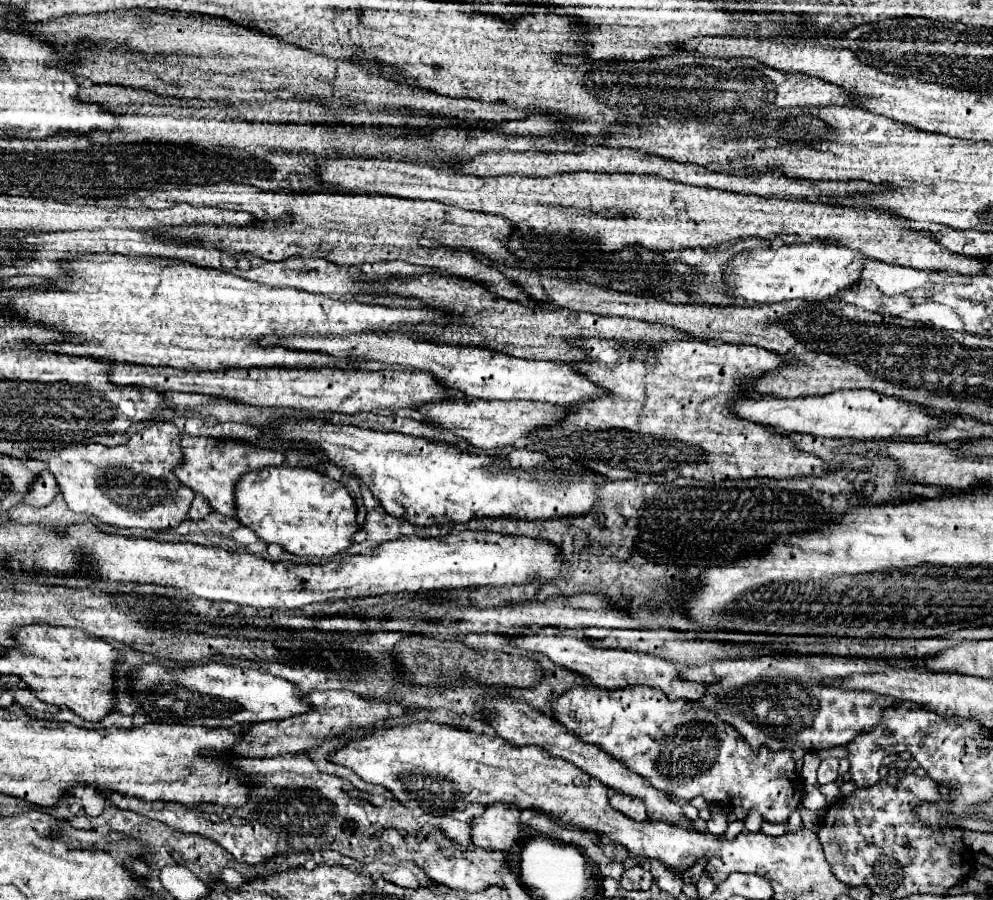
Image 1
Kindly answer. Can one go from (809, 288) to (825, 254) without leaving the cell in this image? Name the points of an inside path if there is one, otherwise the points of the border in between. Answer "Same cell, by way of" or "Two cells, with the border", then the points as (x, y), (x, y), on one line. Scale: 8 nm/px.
Same cell, by way of (808, 287)

